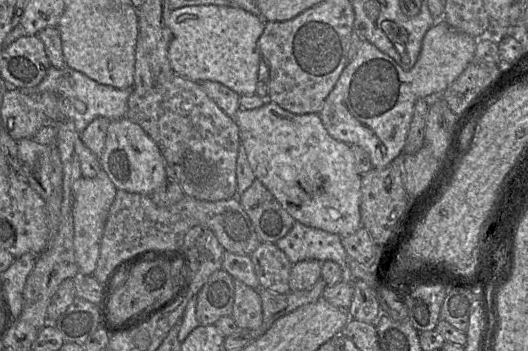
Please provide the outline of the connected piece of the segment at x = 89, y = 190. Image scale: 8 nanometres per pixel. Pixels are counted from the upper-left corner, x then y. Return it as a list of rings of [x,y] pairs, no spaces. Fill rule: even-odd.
[[[101,168],[94,178],[80,177],[74,184],[74,253],[78,272],[93,275],[100,254],[100,243],[109,209],[116,196],[117,188]]]

